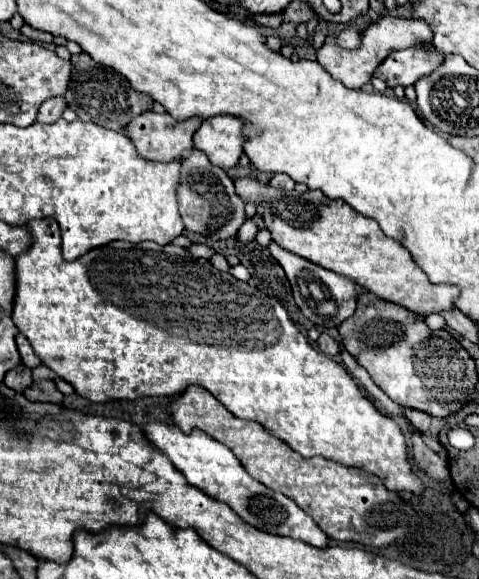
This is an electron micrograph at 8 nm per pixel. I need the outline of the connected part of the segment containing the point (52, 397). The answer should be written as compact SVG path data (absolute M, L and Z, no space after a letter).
M51 380L33 382L31 388L25 390L24 395L31 402L51 402L51 404L63 404L63 394L57 390L57 386Z

